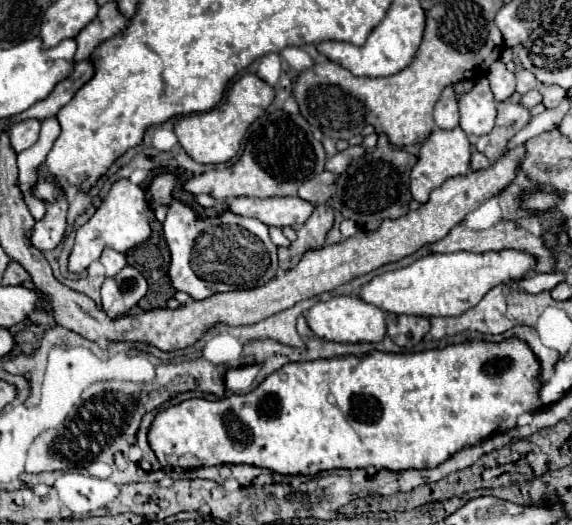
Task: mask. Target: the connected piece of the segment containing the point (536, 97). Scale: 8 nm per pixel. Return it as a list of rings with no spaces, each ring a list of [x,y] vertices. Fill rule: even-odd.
[[[530,90],[530,92],[526,92],[526,94],[522,94],[522,96],[518,98],[518,104],[522,104],[524,108],[532,108],[532,106],[536,106],[540,100],[542,100],[540,92],[538,92],[538,90]]]

